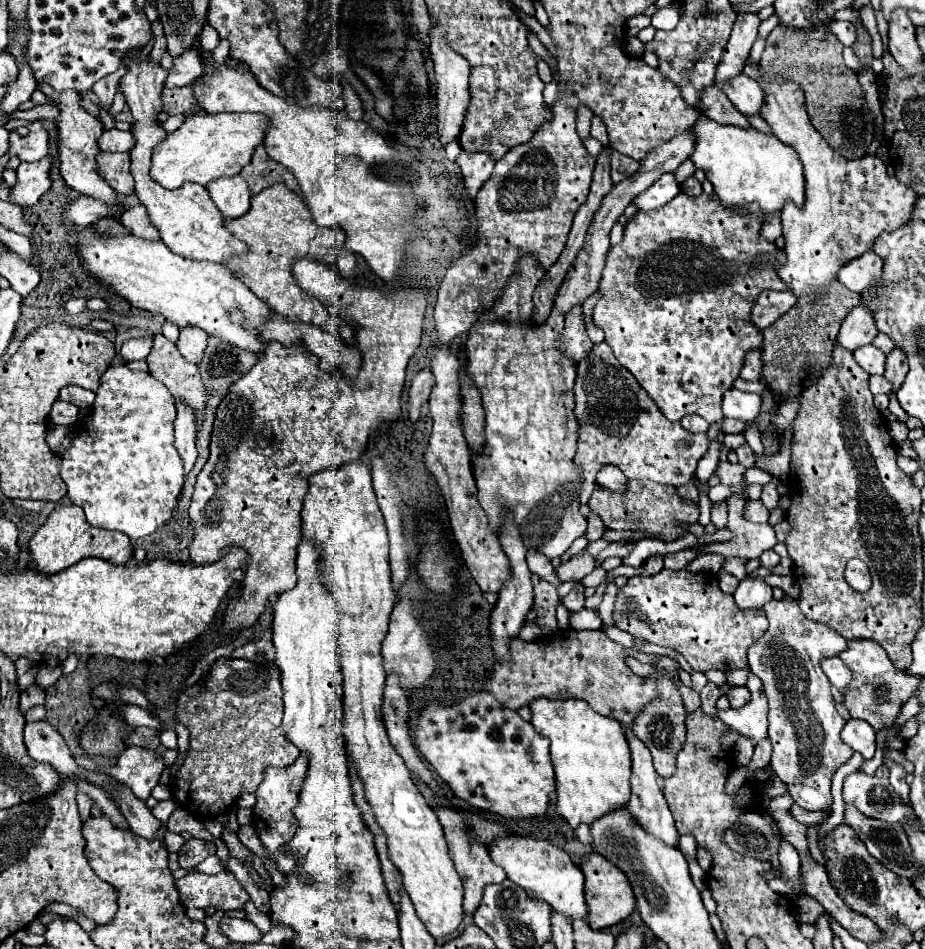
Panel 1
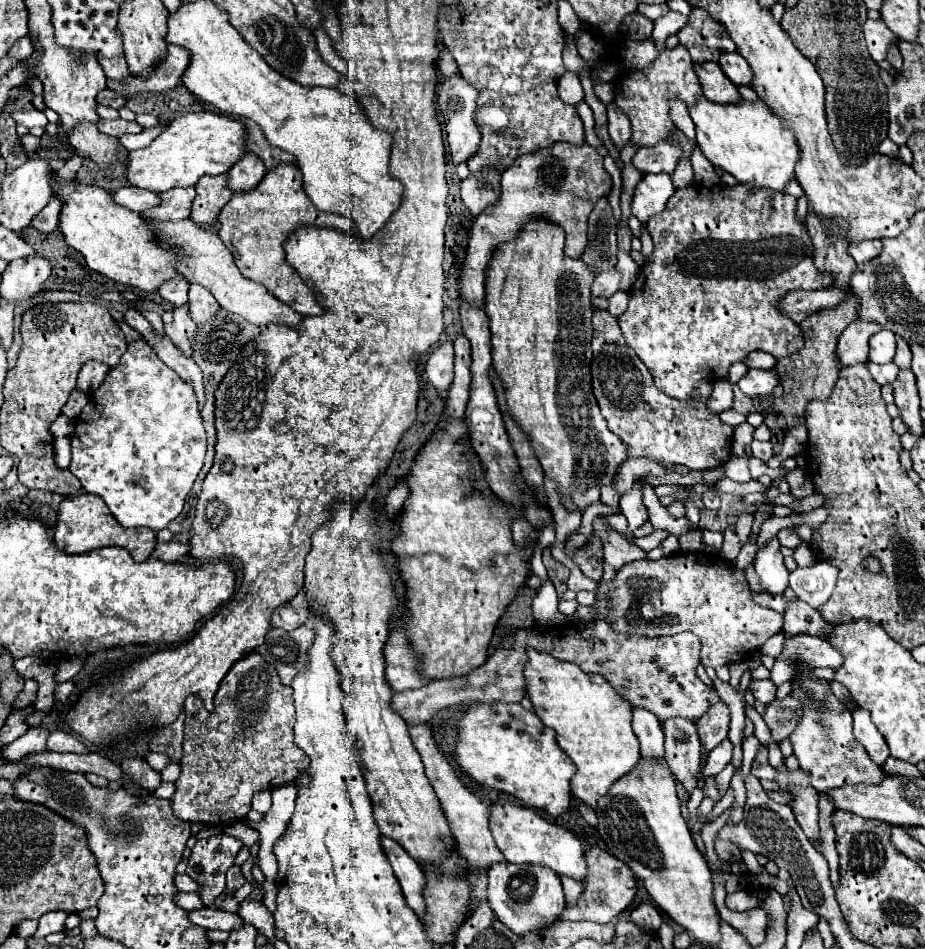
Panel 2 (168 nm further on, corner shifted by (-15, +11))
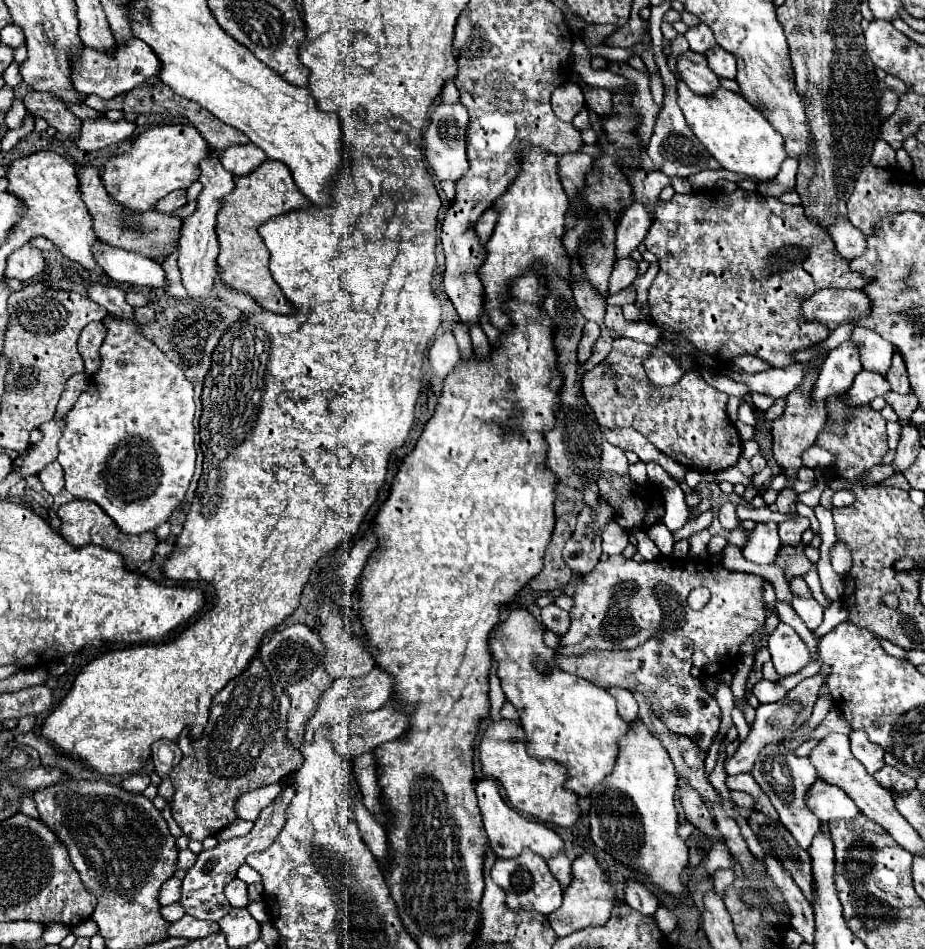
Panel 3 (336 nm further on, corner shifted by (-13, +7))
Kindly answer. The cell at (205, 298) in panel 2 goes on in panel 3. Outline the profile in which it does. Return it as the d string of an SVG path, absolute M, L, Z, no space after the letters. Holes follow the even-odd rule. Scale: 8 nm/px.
M213 151L211 159L201 161L201 175L199 181L203 185L199 197L197 197L197 209L193 215L183 219L181 239L179 239L179 271L183 277L183 287L187 289L189 297L207 297L213 289L213 269L219 255L219 243L217 243L217 213L223 207L223 201L229 193L233 193L235 179L233 175L221 165L217 151Z

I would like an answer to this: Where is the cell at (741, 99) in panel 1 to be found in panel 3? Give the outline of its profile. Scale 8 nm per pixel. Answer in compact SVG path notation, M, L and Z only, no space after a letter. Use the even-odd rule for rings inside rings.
M715 45L713 49L709 49L709 53L705 53L705 57L707 57L709 67L713 69L713 73L719 79L735 79L737 63L735 63L735 57L729 51Z

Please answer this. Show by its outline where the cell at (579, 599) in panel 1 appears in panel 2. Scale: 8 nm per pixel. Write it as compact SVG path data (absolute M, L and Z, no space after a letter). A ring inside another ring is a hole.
M595 535L587 541L587 545L577 547L571 553L571 561L593 581L599 581L603 575L603 545L595 541Z

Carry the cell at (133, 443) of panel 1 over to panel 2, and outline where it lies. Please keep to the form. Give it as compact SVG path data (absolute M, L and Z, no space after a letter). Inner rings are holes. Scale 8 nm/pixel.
M131 341L127 351L105 381L89 395L89 403L75 419L71 433L71 473L87 493L99 495L123 527L165 529L185 505L185 499L203 467L205 429L195 401L195 391L173 369L169 369L143 341Z

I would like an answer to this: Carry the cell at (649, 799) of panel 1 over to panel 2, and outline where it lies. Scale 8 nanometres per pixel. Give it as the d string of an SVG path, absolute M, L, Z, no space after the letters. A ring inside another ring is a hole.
M633 707L633 731L641 743L641 755L645 759L663 761L663 729L659 719L651 715L647 709Z

